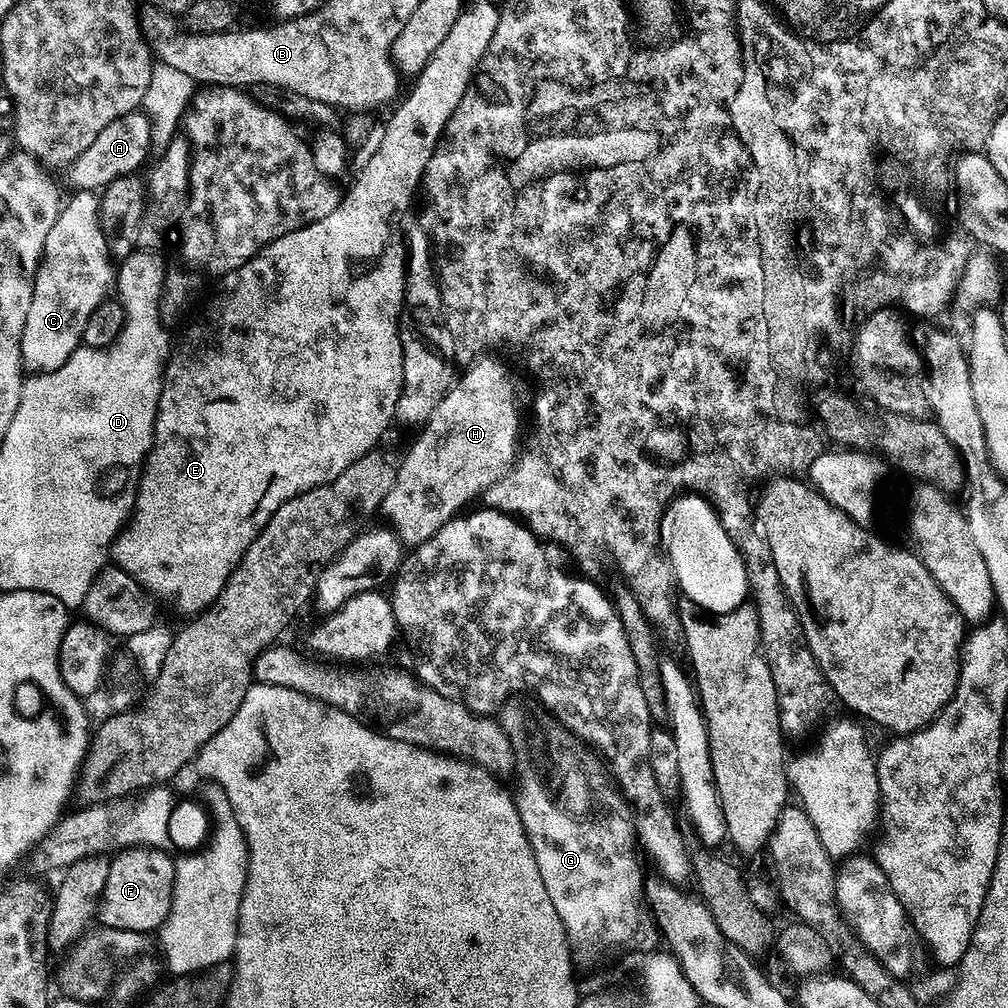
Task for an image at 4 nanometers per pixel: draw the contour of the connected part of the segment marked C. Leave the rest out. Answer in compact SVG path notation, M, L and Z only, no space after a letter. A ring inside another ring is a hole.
M76 190L72 194L69 200L67 197L63 201L58 222L54 222L50 234L42 238L44 257L40 260L40 269L36 276L31 279L30 310L26 314L26 326L22 330L22 358L25 369L32 374L49 372L62 366L66 358L70 358L70 354L74 354L74 350L81 347L90 314L94 314L94 310L98 310L98 306L109 299L117 278L114 257L108 251L108 238L100 219L101 197L95 191Z

